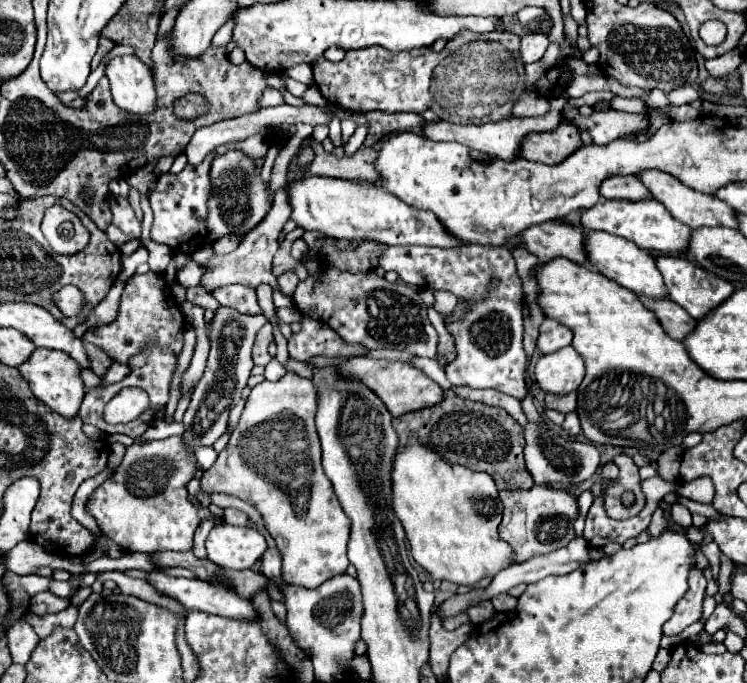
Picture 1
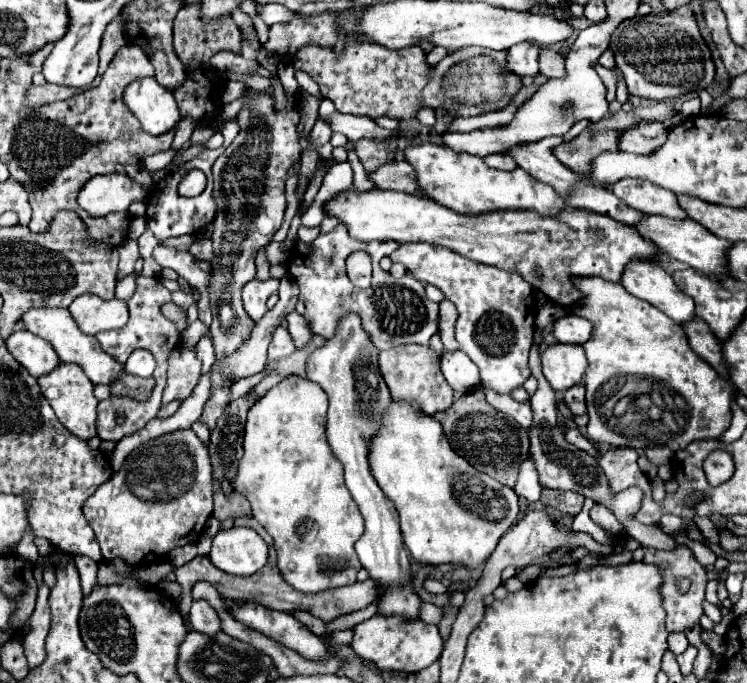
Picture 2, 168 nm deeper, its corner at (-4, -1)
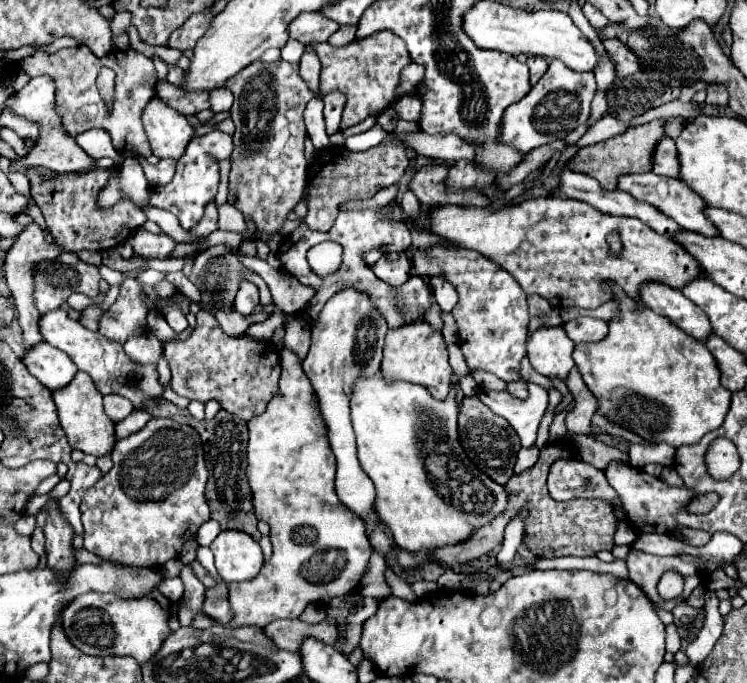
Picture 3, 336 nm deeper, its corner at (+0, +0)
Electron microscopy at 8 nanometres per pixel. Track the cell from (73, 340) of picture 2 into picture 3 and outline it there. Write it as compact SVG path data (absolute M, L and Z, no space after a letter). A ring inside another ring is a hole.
M56 309L56 311L48 311L48 313L40 315L38 327L40 327L42 339L46 343L50 343L52 347L64 351L76 363L76 367L80 371L88 373L100 393L104 393L104 395L118 393L118 395L130 399L136 409L140 409L142 403L152 397L162 397L162 385L158 383L156 365L138 365L138 363L130 361L120 343L106 339L98 331L96 333L88 331L84 325L70 319L64 309Z

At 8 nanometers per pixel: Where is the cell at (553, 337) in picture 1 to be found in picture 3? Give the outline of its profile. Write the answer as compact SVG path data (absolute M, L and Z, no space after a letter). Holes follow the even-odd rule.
M578 317L574 321L568 321L564 325L566 335L574 343L584 343L584 341L600 341L608 333L608 323L602 319L592 319L592 317Z

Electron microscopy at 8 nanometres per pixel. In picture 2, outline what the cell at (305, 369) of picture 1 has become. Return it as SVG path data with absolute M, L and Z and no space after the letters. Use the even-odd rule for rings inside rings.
M264 369L262 372L240 379L235 382L231 387L231 401L234 401L244 396L251 388L258 384L265 376L267 372Z

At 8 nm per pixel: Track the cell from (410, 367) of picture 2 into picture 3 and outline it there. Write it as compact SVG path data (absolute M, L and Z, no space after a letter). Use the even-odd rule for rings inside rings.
M424 321L388 331L386 345L384 345L384 359L382 359L382 375L384 375L384 379L388 379L388 383L390 381L420 383L430 391L430 395L434 399L444 401L450 393L452 367L448 363L448 351L446 351L442 333L434 331Z

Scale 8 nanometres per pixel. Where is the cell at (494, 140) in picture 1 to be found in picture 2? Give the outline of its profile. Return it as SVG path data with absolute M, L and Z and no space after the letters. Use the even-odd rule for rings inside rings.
M554 136L554 138L548 138L548 140L540 140L536 144L524 144L524 148L512 148L512 152L508 152L520 168L524 168L530 176L534 176L536 180L544 182L544 184L550 184L562 198L566 198L566 204L572 206L572 208L586 208L586 210L594 210L594 212L600 212L600 214L606 214L606 216L612 216L614 220L620 220L624 224L632 224L636 226L638 222L644 220L644 212L638 212L634 208L630 208L628 204L624 204L620 198L616 198L608 188L600 188L596 184L592 184L592 180L586 176L586 174L576 174L572 172L570 168L566 168L556 156L554 156L554 146L562 144L562 138L560 136Z

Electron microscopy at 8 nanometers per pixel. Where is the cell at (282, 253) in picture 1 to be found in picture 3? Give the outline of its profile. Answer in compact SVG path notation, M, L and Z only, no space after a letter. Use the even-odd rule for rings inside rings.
M250 281L240 283L240 289L238 289L236 301L234 301L236 311L242 313L242 315L250 315L258 307L258 301L260 301L258 287L254 283L250 283Z

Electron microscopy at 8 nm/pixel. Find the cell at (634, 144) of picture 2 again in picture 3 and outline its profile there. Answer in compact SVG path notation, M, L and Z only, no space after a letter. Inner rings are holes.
M662 137L652 153L652 171L666 177L678 177L676 145L670 137Z

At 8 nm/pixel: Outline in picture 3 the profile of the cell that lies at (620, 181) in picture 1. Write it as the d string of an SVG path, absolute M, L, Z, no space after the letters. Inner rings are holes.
M640 173L640 175L622 175L618 179L618 189L630 193L634 199L640 199L644 203L650 203L652 207L658 207L664 215L668 215L670 219L674 219L682 229L688 231L696 231L700 235L718 235L718 231L714 229L712 223L708 223L708 219L704 217L704 207L706 203L692 191L688 189L680 179L672 179L672 177L662 177L656 173Z

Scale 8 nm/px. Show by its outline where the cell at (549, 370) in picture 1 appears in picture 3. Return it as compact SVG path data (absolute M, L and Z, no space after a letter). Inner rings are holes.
M542 327L528 339L526 355L538 373L564 381L574 367L572 351L574 343L562 327Z

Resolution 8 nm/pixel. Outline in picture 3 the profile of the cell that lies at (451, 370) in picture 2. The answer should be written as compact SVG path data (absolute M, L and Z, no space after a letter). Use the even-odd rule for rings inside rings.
M462 375L462 377L458 377L458 387L460 387L460 391L462 391L464 395L476 395L476 391L480 389L472 375Z

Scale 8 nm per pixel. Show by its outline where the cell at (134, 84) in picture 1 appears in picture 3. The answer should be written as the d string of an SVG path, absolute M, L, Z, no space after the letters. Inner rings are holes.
M152 97L142 111L142 125L150 141L152 153L160 159L180 159L188 141L194 135L194 127L184 115L172 111L160 97Z

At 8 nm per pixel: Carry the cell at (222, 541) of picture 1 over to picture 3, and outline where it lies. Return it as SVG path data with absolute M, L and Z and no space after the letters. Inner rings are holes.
M222 531L210 545L216 571L226 583L248 581L256 577L264 565L264 555L256 539L244 531Z

